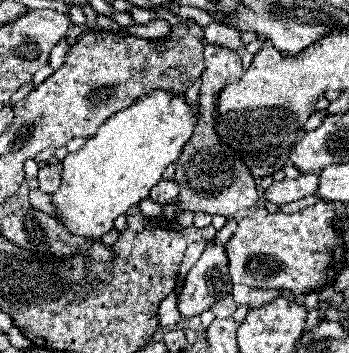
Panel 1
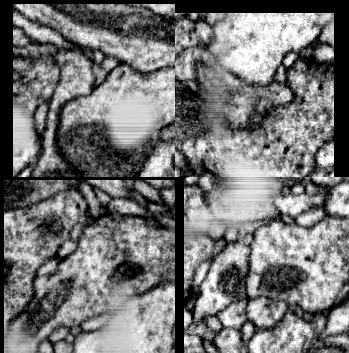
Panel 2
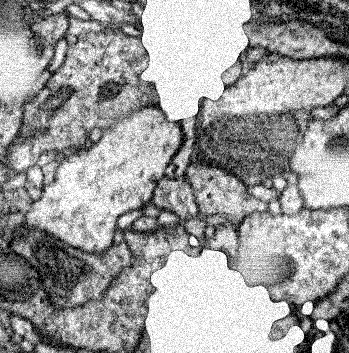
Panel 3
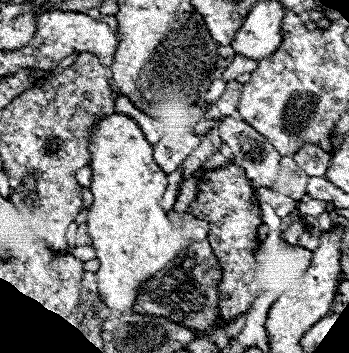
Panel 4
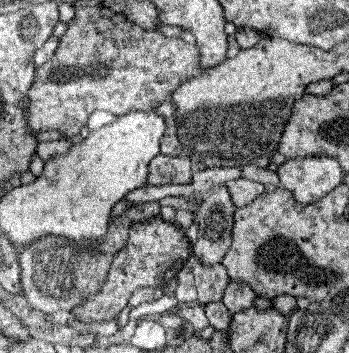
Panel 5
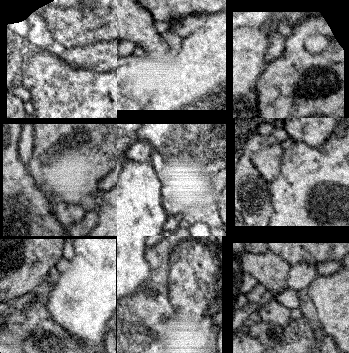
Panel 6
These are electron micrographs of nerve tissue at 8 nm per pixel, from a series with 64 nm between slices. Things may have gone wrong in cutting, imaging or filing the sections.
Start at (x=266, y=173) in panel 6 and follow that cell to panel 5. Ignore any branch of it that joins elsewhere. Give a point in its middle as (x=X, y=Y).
(x=244, y=192)

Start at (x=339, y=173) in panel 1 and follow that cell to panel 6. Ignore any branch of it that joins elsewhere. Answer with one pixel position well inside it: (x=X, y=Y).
(x=312, y=123)

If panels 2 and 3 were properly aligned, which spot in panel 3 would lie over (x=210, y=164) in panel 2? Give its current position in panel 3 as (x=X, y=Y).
(x=49, y=329)

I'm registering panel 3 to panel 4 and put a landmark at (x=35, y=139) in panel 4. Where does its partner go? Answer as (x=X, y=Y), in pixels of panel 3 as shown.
(x=105, y=73)

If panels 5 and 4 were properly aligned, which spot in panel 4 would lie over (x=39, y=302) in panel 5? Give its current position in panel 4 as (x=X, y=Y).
(x=204, y=329)

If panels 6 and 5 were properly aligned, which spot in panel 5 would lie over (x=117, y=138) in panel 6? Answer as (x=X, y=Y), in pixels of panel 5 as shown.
(x=142, y=93)

